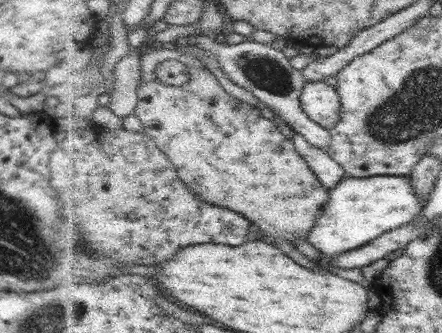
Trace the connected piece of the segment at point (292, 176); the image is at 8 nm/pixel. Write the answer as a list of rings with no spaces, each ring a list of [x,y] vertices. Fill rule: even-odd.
[[[156,47],[150,49],[143,55],[143,79],[139,86],[140,102],[137,108],[136,115],[142,120],[146,133],[156,138],[160,145],[160,148],[171,158],[171,161],[175,163],[181,177],[185,180],[186,186],[192,190],[192,192],[199,194],[205,201],[211,202],[215,205],[225,206],[232,210],[240,211],[242,214],[247,215],[249,219],[255,224],[258,224],[260,232],[268,236],[276,238],[283,238],[284,240],[290,240],[290,243],[296,242],[298,238],[308,239],[312,229],[318,224],[319,218],[324,216],[326,207],[331,201],[331,190],[328,189],[324,180],[320,178],[318,174],[308,162],[307,158],[297,149],[295,139],[288,138],[282,130],[278,127],[276,121],[266,118],[258,107],[248,104],[248,102],[242,102],[240,98],[232,96],[222,84],[220,80],[216,78],[216,74],[212,73],[204,63],[199,59],[196,54],[180,52],[180,50],[166,50]],[[164,60],[182,60],[186,62],[189,68],[192,68],[192,76],[190,80],[182,86],[171,86],[165,84],[160,80],[158,76],[158,68]]]

